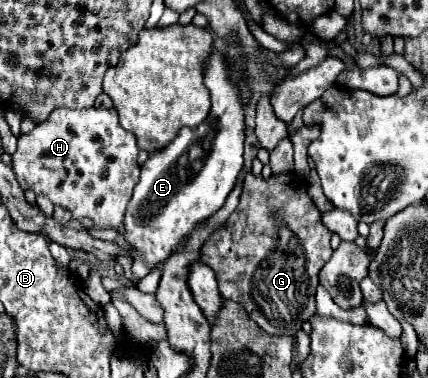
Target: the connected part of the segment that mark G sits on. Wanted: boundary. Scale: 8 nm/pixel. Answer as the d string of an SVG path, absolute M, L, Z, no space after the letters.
M248 172L244 176L238 210L234 210L226 226L216 230L204 244L202 262L214 270L222 298L242 304L248 316L266 334L296 336L296 332L302 328L302 322L306 322L316 312L314 294L318 286L318 272L332 256L330 236L330 230L320 222L320 210L306 194L304 182L284 180L282 176L262 180L260 176Z

